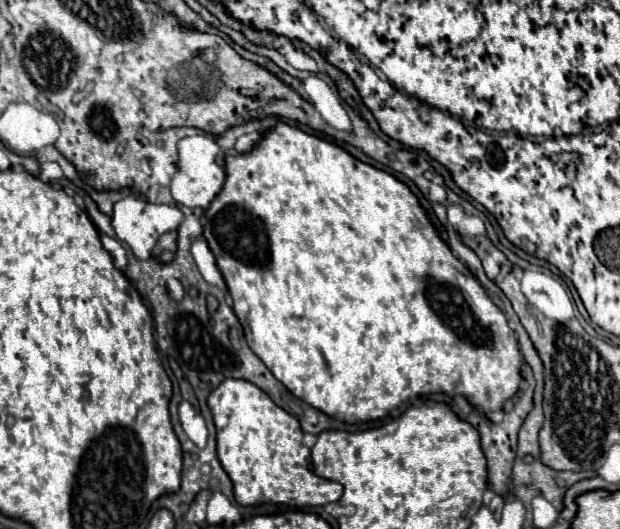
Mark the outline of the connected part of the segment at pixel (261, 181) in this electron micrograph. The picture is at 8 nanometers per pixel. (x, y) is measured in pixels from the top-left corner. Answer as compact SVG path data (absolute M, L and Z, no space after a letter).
M277 121L277 125L267 131L251 151L227 155L225 171L227 175L223 189L203 213L203 237L207 239L217 267L225 277L227 289L233 297L233 311L243 327L249 349L261 357L267 369L295 397L345 423L363 423L383 419L409 399L427 393L447 393L451 397L459 393L469 401L475 401L475 405L491 411L501 409L505 401L517 395L521 381L521 351L515 333L507 325L505 315L485 295L485 289L475 279L475 275L469 269L465 275L465 265L453 257L449 245L441 239L437 227L433 225L427 209L403 181L355 159L339 145L309 135L283 121Z

